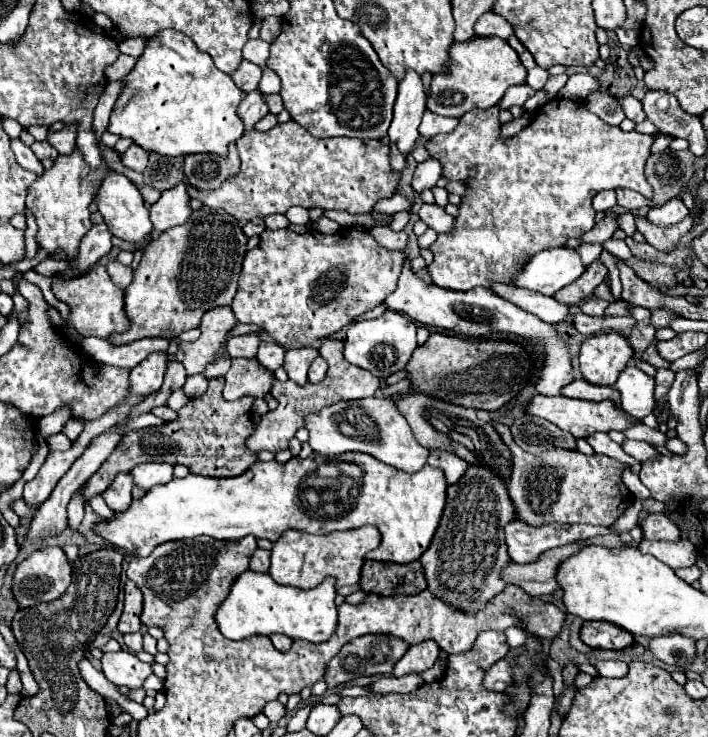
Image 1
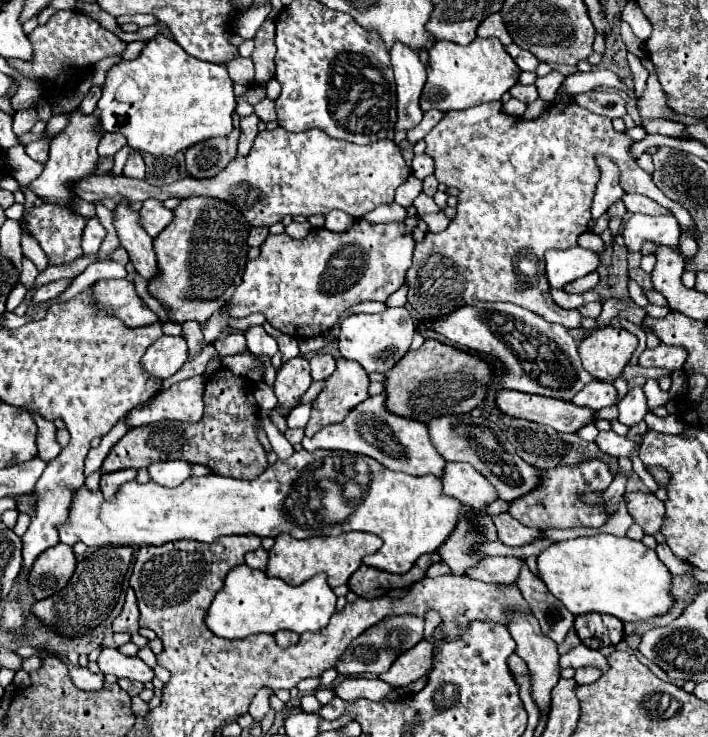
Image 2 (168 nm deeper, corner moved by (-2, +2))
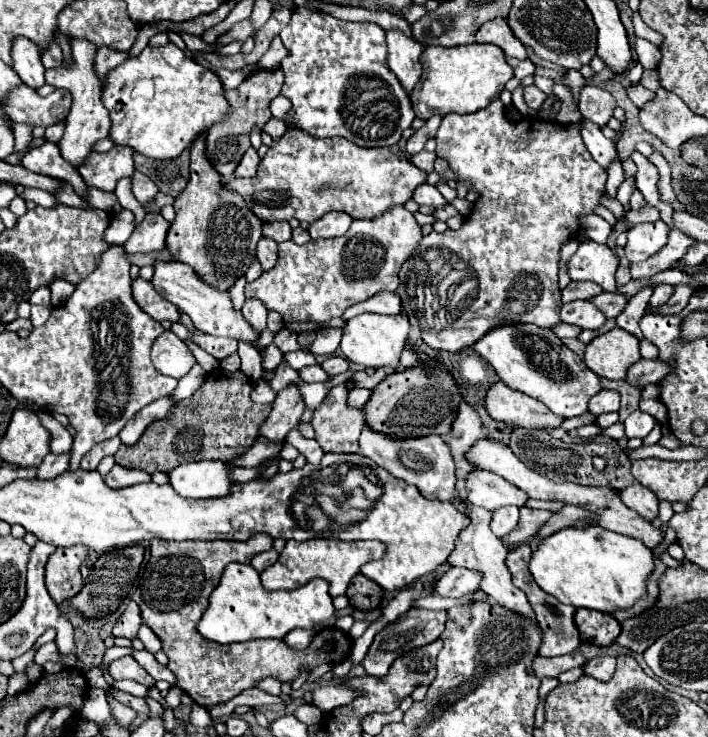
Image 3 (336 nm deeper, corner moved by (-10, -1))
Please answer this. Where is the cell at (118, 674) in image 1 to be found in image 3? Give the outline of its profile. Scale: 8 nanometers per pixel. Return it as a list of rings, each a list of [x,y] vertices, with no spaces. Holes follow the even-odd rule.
[[[125,655],[117,661],[113,661],[109,667],[109,675],[113,679],[133,679],[133,681],[143,683],[147,687],[151,687],[155,683],[155,679],[131,655]]]

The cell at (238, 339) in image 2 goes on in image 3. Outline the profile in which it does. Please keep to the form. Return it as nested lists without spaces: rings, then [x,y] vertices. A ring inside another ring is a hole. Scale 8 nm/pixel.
[[[193,335],[191,341],[199,345],[203,351],[213,355],[215,359],[225,359],[227,355],[237,351],[237,341],[231,337],[211,337],[211,335]]]

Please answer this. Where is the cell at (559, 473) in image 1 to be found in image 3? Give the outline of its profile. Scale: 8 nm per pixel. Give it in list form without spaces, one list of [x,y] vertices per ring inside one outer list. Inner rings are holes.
[[[521,511],[519,525],[515,527],[515,533],[507,533],[507,537],[501,539],[505,547],[513,547],[515,543],[525,543],[537,529],[551,517],[551,511]]]

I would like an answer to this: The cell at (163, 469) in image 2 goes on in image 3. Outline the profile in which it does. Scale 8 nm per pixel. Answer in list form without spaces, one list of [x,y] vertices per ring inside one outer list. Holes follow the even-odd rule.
[[[199,461],[199,463],[185,463],[179,465],[169,473],[171,485],[175,487],[177,493],[189,499],[211,499],[211,497],[225,497],[235,481],[231,479],[231,469],[223,461]]]

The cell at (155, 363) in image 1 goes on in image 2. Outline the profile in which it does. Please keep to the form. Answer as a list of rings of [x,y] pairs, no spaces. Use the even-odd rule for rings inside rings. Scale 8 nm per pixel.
[[[161,336],[153,342],[143,358],[141,366],[155,378],[171,378],[187,360],[187,344],[183,336]]]

